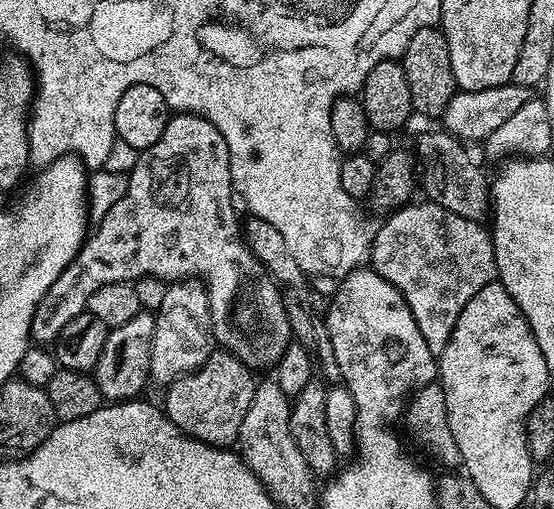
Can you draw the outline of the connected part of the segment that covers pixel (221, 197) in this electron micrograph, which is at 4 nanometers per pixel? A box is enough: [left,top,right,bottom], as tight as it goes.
[31,113,293,369]

